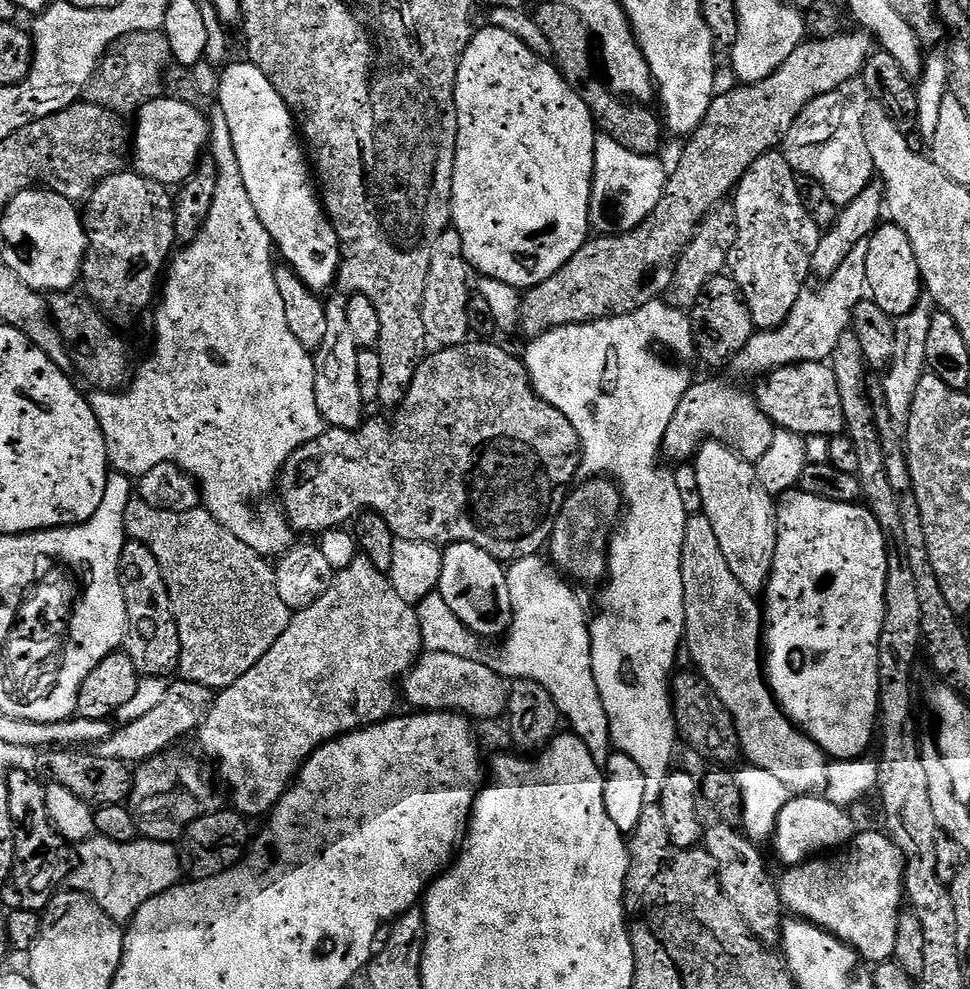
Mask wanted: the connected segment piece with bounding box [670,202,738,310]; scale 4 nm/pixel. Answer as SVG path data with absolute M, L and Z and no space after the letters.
M721 202L704 215L704 221L692 235L692 240L684 248L679 260L676 261L676 273L670 289L670 300L675 307L690 310L695 306L706 282L710 282L710 278L721 275L728 268L728 255L737 238L735 203Z

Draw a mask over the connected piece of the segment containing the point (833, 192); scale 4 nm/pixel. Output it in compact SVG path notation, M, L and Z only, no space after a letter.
M839 91L822 94L822 98L814 98L814 102L810 102L802 110L794 126L790 126L782 145L784 157L790 162L793 172L800 176L812 176L814 182L820 184L826 194L830 194L830 202L837 206L854 202L854 198L858 198L858 194L862 194L866 185L874 180L870 149L866 147L866 134L862 134L861 109L855 108L844 95L843 91Z

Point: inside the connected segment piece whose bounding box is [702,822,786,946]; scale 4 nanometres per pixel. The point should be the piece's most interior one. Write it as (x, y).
(744, 876)

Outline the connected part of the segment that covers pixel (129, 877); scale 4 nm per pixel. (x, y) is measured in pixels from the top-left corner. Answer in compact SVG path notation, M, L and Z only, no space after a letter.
M93 834L89 840L84 840L81 844L75 845L74 856L75 859L76 856L80 859L77 864L76 861L74 864L75 887L79 891L88 893L103 908L104 913L117 922L131 922L134 914L143 904L150 902L150 898L176 887L182 880L182 876L180 876L182 857L177 845L172 842L137 838L129 844L119 844L113 840L107 840L105 836Z

